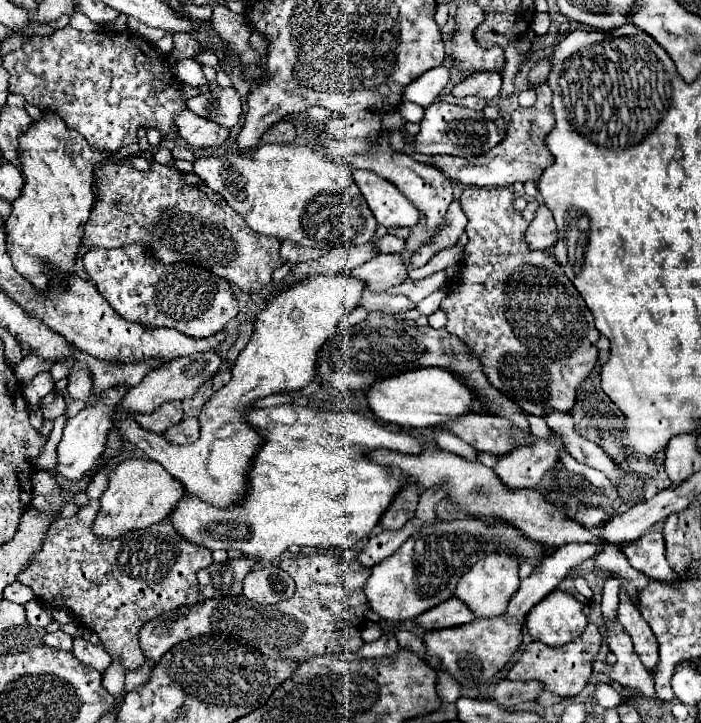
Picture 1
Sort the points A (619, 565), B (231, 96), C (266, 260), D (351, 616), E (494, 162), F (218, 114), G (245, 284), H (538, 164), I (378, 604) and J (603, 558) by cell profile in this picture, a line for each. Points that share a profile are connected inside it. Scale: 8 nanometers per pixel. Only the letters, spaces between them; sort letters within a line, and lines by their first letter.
A J
B F
C G
D
E H
I

